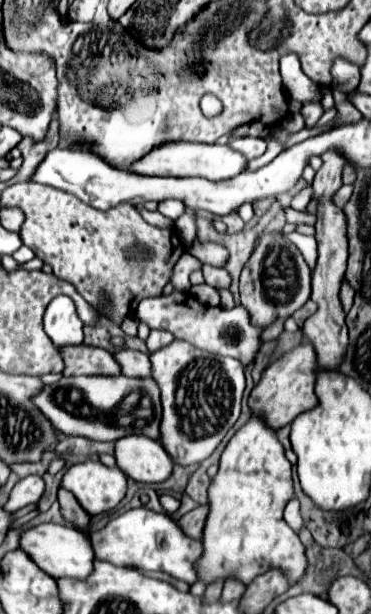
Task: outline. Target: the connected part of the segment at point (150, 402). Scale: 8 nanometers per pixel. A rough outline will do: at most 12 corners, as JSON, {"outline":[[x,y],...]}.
{"outline":[[63,377],[33,403],[65,435],[159,439],[155,379]]}

